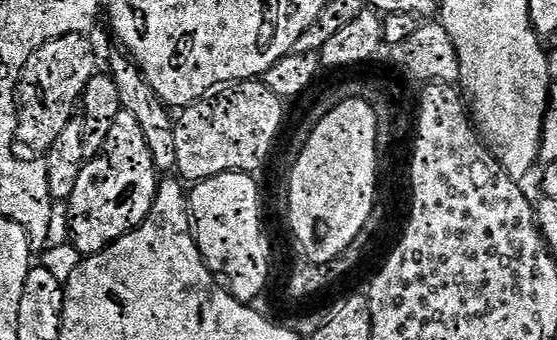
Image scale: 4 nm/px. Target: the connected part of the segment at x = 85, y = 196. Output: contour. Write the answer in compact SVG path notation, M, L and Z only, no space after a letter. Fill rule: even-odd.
M119 112L117 122L113 122L113 130L109 130L109 138L99 155L90 157L81 168L81 178L77 178L77 186L73 186L73 194L66 205L71 215L70 239L75 247L84 254L99 252L141 226L153 206L159 181L149 142L145 142L145 130L141 130L141 122L137 122L133 114Z

